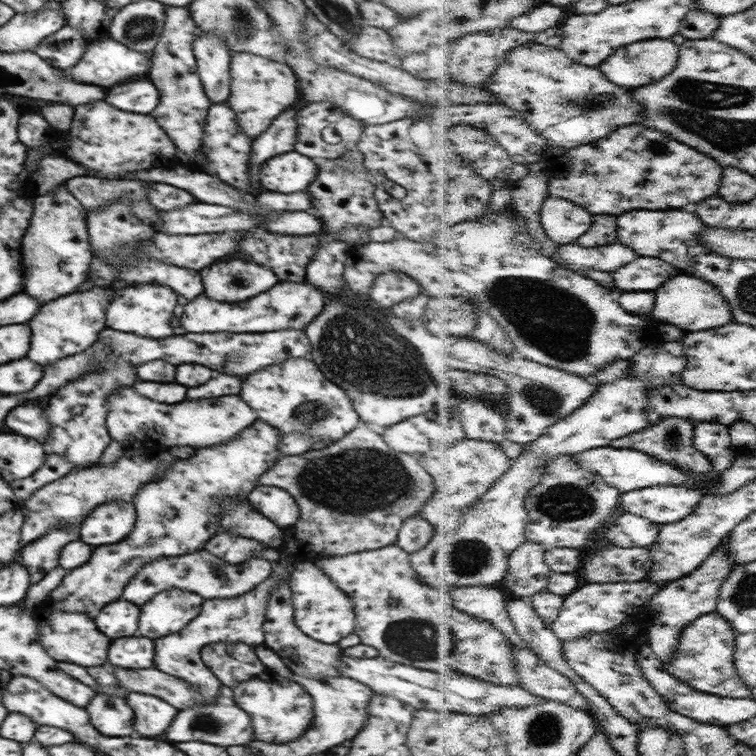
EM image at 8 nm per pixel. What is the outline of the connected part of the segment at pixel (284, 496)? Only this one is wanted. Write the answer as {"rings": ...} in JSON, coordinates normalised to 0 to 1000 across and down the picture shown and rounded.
{"rings":[[[341,642],[327,660],[329,667],[372,700],[389,696],[397,685],[397,671],[378,648],[364,643]]]}

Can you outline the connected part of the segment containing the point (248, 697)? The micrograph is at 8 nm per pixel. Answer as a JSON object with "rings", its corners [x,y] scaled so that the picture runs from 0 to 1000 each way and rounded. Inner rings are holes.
{"rings":[[[358,886],[341,896],[316,902],[307,913],[308,930],[331,946],[337,978],[349,983],[378,985],[402,974],[418,943],[413,939],[413,931],[418,926],[399,906],[392,901],[378,899],[373,894],[365,894]]]}

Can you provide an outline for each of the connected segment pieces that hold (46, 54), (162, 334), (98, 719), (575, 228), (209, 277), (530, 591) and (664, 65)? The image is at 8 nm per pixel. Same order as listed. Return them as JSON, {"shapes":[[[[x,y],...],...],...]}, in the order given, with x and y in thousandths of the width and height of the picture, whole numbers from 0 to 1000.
{"shapes":[[[[85,33],[77,42],[57,50],[44,67],[69,87],[85,93],[107,78],[118,57],[108,41]]],[[[196,376],[196,378],[164,378],[161,384],[151,384],[151,394],[140,410],[139,431],[159,437],[159,439],[177,439],[193,447],[220,447],[228,444],[225,421],[233,405],[235,389],[220,378]]],[[[130,918],[122,923],[114,939],[122,960],[138,974],[167,974],[177,968],[177,942],[161,923]]],[[[728,259],[718,275],[718,295],[724,308],[738,323],[767,319],[784,302],[787,283],[753,263]]],[[[323,344],[288,347],[267,360],[270,386],[288,399],[317,399],[368,376],[362,360]]],[[[696,716],[679,730],[668,774],[680,788],[705,791],[726,779],[733,754],[724,742],[724,729],[717,718]]],[[[865,52],[865,56],[844,56],[828,63],[820,63],[812,77],[804,77],[794,90],[802,101],[823,114],[843,118],[854,112],[862,112],[865,107],[874,107],[889,98],[901,82],[901,60],[890,52]]]]}

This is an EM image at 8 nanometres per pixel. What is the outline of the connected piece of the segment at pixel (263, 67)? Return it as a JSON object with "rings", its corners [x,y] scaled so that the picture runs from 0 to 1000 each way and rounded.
{"rings":[[[307,69],[304,81],[306,123],[302,140],[311,148],[315,171],[339,184],[348,177],[372,148],[384,143],[397,127],[396,108],[390,95],[370,82],[362,82],[339,71]]]}

